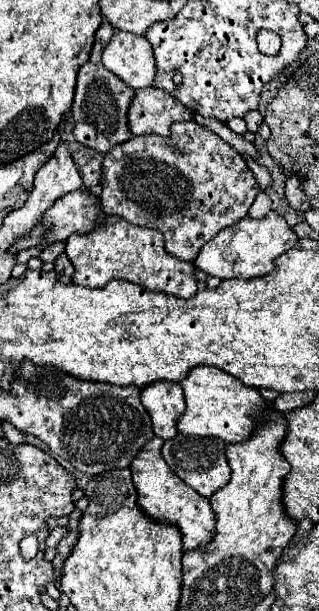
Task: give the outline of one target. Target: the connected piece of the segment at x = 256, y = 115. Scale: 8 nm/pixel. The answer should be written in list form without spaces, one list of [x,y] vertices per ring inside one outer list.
[[[252,110],[252,112],[248,112],[246,116],[244,116],[244,122],[246,122],[246,128],[248,128],[248,132],[258,132],[258,128],[260,128],[260,124],[262,124],[262,114],[258,112],[258,110]]]

